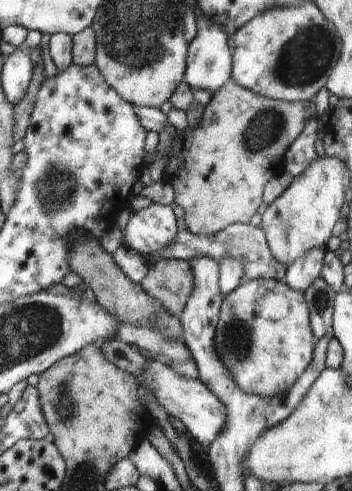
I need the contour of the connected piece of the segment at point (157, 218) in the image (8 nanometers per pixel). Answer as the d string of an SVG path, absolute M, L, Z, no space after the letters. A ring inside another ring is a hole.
M152 203L138 212L132 211L123 232L123 242L143 256L146 254L153 255L156 252L162 253L176 236L176 224L178 224L178 220L174 215L173 206L162 206Z

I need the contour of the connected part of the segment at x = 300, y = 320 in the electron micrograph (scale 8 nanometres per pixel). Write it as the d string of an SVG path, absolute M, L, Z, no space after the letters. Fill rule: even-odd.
M274 279L244 280L223 297L214 335L216 352L232 373L235 383L244 391L261 397L288 392L311 363L315 338L310 326L309 310L303 292Z

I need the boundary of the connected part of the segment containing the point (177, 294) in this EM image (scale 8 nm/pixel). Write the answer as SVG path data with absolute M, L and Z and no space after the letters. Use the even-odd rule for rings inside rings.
M182 259L158 260L148 269L141 285L170 314L179 318L193 291L193 270Z

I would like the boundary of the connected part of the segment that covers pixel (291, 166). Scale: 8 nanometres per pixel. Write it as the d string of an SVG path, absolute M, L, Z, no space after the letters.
M317 116L307 120L302 132L286 149L283 161L284 172L293 177L302 174L304 169L317 157L314 144L320 133L317 130Z

